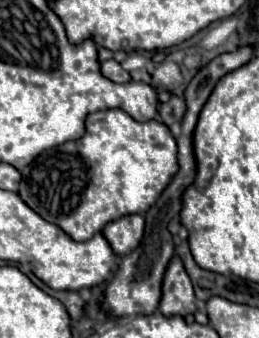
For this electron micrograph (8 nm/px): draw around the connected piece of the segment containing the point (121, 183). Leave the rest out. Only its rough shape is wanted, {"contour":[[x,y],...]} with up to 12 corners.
{"contour":[[120,108],[22,170],[74,240],[144,214],[178,172],[166,124]]}

